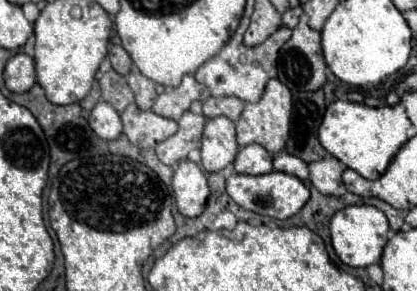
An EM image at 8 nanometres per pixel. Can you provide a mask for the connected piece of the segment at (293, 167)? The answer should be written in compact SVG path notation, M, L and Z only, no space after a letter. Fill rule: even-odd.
M281 153L273 159L273 167L277 171L283 171L283 173L289 173L289 175L295 175L299 177L301 181L307 181L309 177L309 171L307 171L307 163L295 155L289 155L289 153Z

